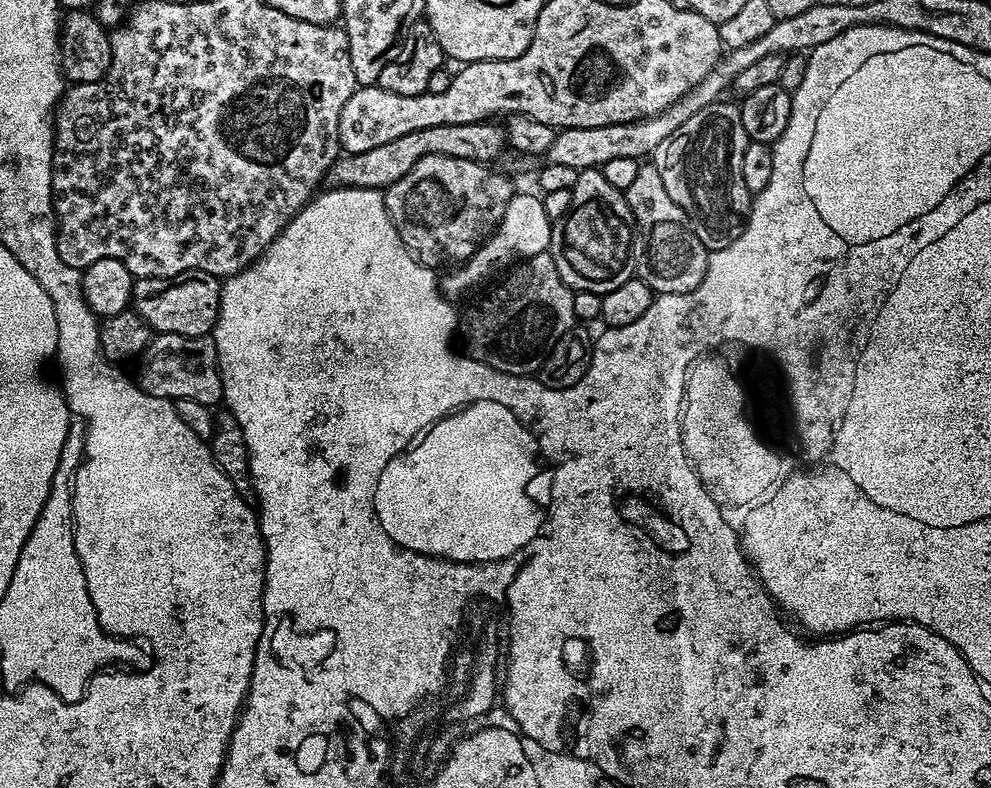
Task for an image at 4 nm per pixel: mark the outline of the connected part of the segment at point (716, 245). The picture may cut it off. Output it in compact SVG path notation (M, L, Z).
M717 102L698 110L694 118L687 120L686 126L670 134L670 138L666 138L666 142L662 142L662 146L658 146L650 157L670 198L674 198L678 206L682 206L682 210L688 215L688 221L692 223L694 234L698 234L702 246L706 246L709 252L730 246L730 242L734 242L734 238L742 234L750 207L750 193L742 176L742 158L749 143L746 126L742 126L739 107L735 103L724 103Z

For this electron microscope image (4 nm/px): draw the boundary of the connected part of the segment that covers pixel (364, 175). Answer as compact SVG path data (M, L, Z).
M479 120L471 124L462 122L461 124L447 124L446 126L426 126L426 130L414 130L411 134L402 134L402 138L394 138L394 142L385 142L382 146L374 146L374 150L366 150L362 154L344 154L339 160L335 160L332 169L328 171L326 177L329 185L337 188L378 188L386 189L402 174L408 174L414 168L414 162L426 158L430 154L442 154L450 158L466 158L470 162L491 165L492 160L496 160L503 154L504 148L509 147L508 134L505 125L500 122L489 122Z

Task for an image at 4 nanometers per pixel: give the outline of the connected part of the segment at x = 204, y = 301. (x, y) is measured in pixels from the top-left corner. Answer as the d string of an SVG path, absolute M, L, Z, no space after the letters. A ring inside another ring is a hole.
M189 272L183 278L169 280L141 276L132 285L131 307L146 321L153 333L207 337L215 329L220 313L221 287L217 277L205 272Z

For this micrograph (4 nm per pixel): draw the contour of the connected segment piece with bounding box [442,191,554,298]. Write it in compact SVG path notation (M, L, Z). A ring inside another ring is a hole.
M517 191L510 198L506 214L502 214L500 225L493 230L491 238L481 244L479 250L469 260L453 267L447 273L449 276L443 277L442 291L445 297L457 298L456 296L462 295L463 292L478 287L483 280L490 279L495 272L503 273L505 269L519 261L549 251L552 247L553 223L554 221L546 214L546 206L539 195L531 196L528 192Z

